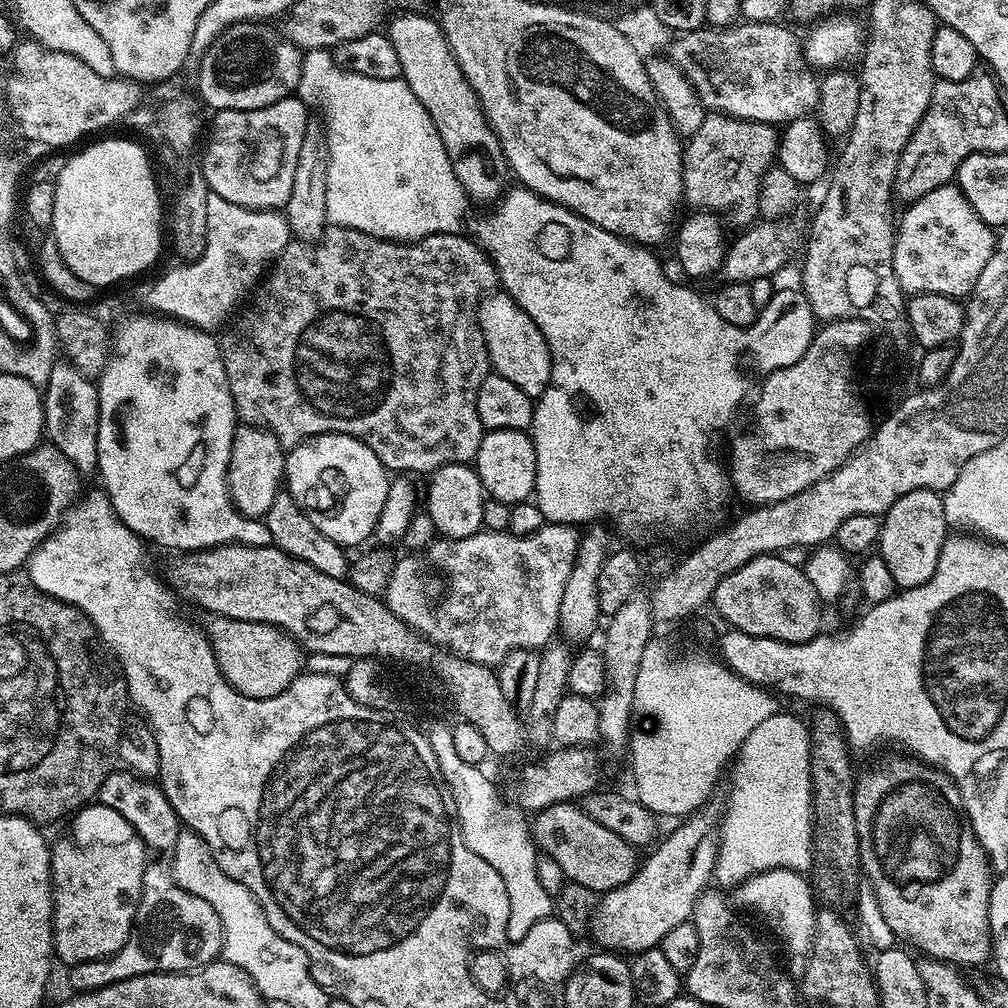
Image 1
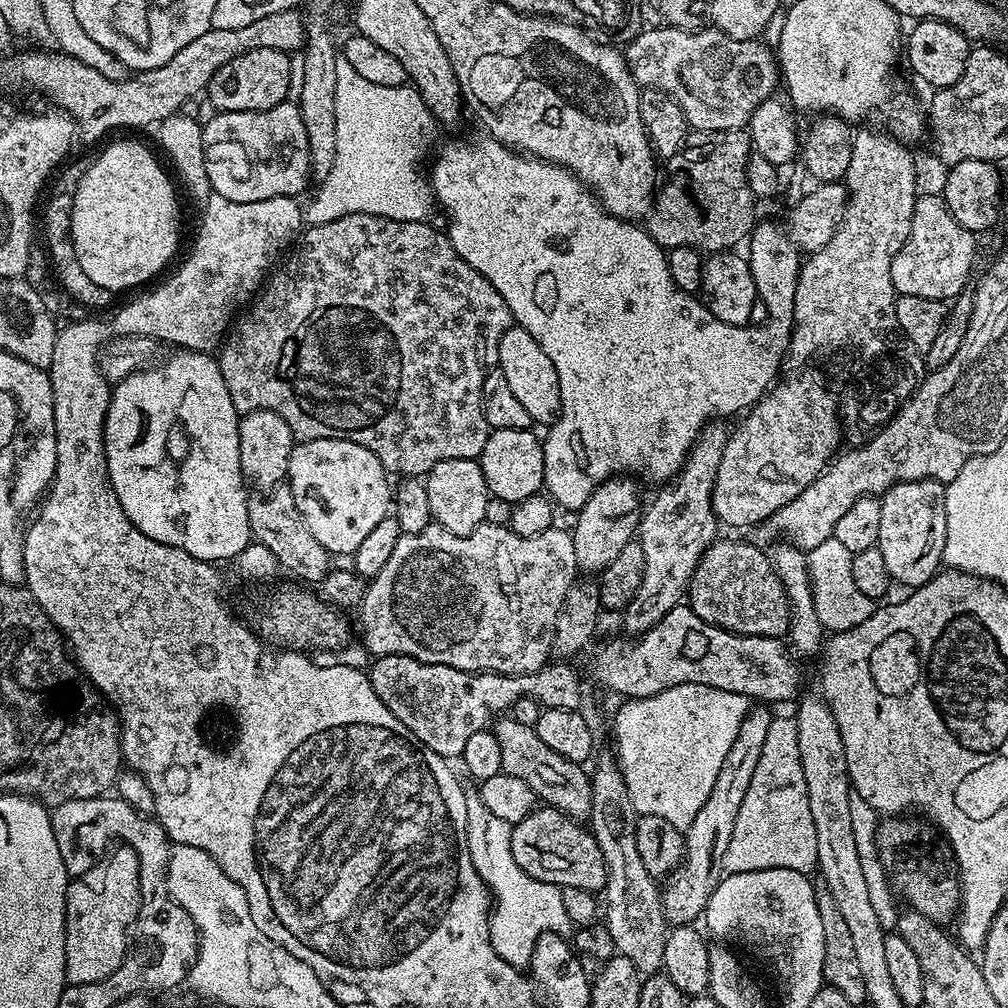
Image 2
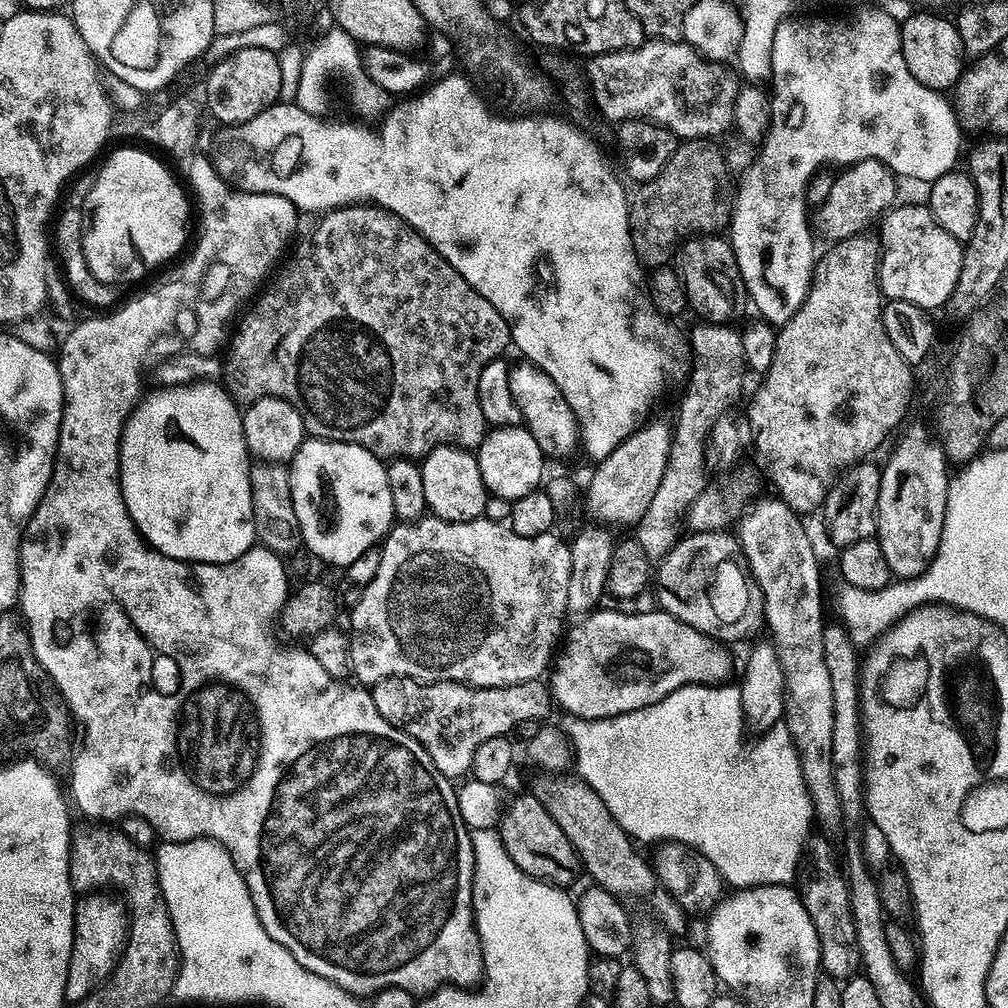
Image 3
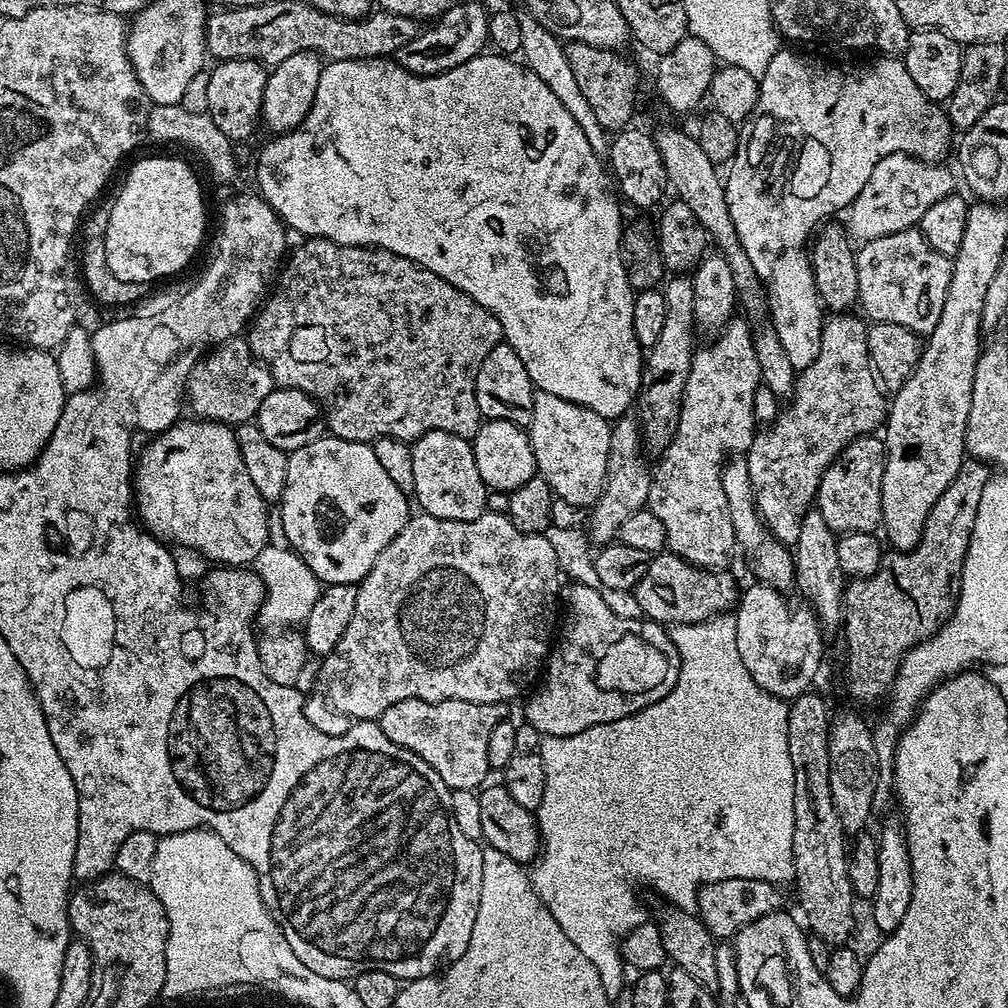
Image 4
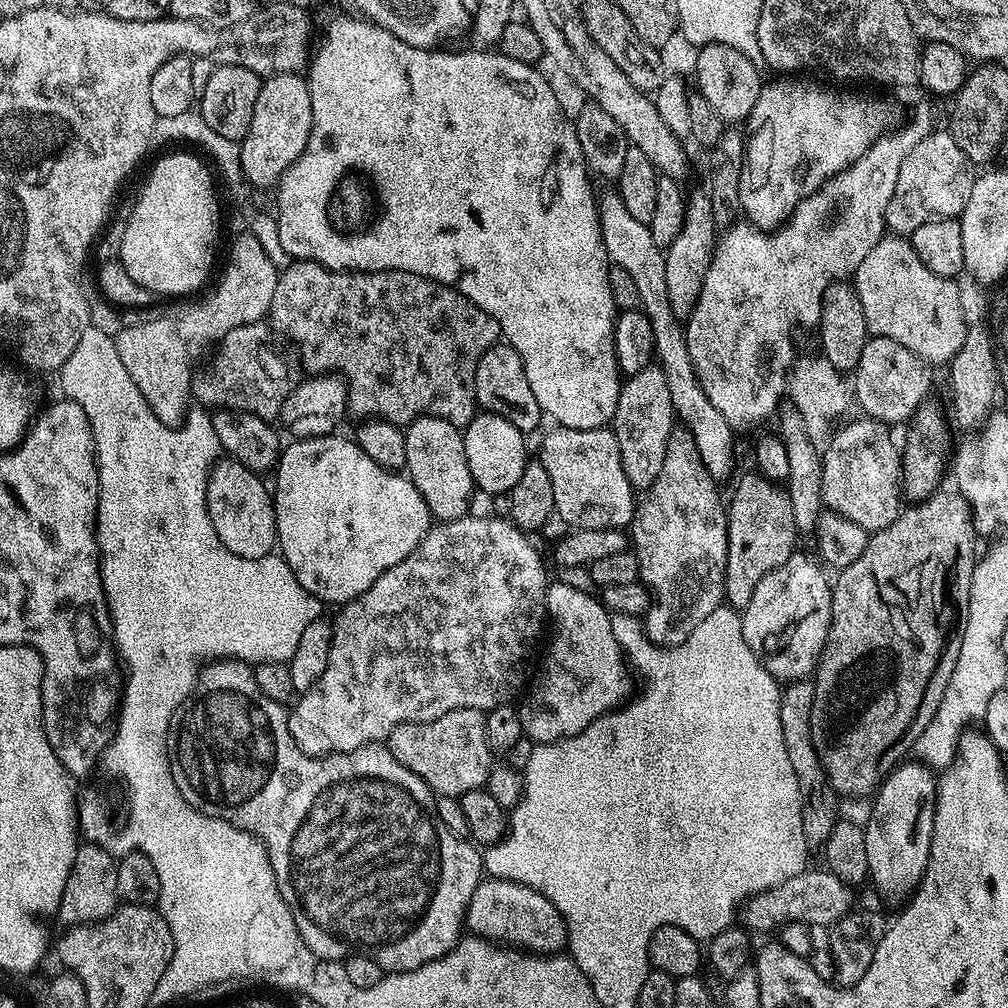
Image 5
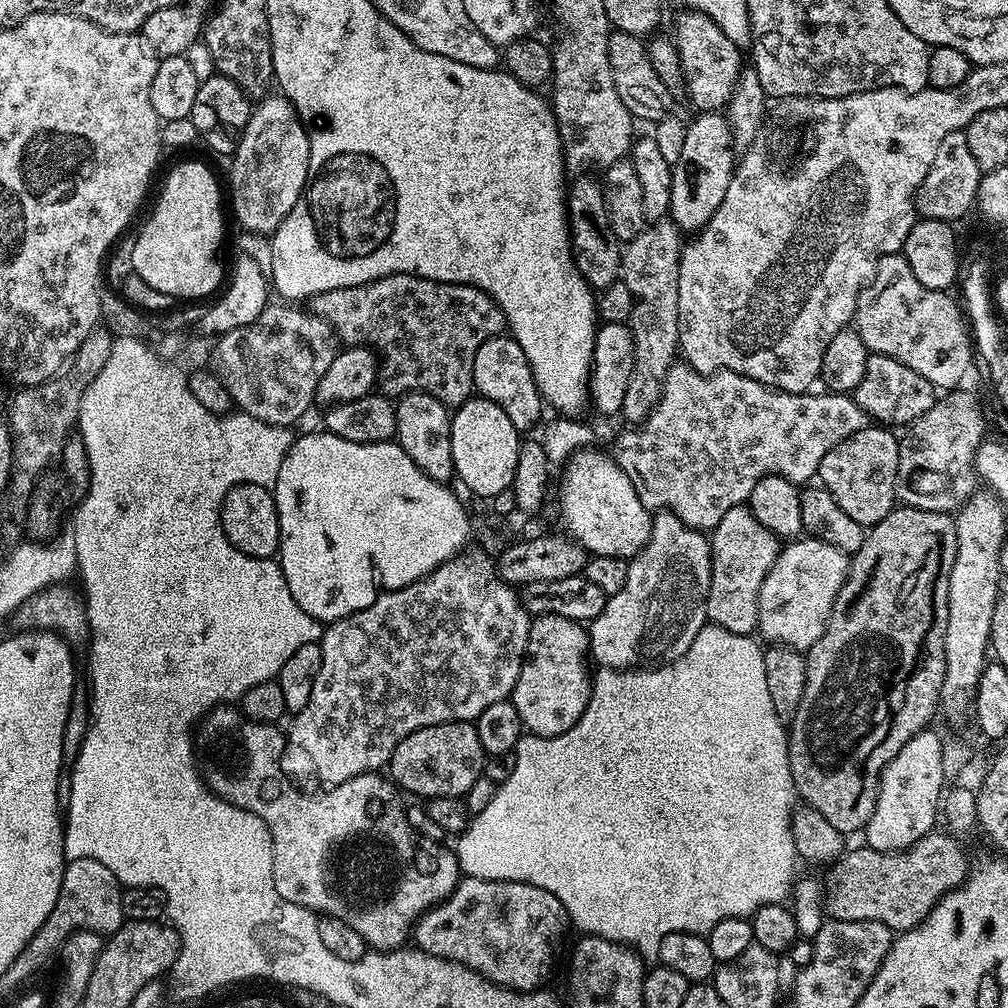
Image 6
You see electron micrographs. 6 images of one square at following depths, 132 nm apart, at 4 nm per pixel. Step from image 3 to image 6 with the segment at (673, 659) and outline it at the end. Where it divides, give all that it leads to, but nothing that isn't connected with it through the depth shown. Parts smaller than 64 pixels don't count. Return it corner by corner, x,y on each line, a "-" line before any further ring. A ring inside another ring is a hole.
561,616
533,619
524,665
520,667
518,682
510,697
512,705
518,710
518,718
531,735
557,736
570,730
570,726
582,718
592,693
588,664
588,630
581,621

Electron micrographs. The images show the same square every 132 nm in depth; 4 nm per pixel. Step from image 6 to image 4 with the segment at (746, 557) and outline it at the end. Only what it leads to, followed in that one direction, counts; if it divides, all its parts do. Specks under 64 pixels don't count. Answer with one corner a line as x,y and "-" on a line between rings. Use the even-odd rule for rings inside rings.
832,314
825,319
818,358
797,375
794,395
790,400
792,405
789,408
785,407
773,424
757,431
746,453
756,509
760,511
764,525
783,544
789,546
795,546
798,542
798,526
809,508
813,507
825,468
836,461
838,454
850,442
854,442
860,436
873,435
885,423
890,407
885,389
872,370
865,321
859,315
850,315
852,314

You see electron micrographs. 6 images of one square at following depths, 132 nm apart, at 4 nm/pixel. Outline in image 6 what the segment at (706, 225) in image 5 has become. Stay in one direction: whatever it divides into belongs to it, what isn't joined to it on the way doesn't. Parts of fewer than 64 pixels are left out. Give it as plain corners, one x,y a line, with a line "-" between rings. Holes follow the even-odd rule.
700,112
697,117
696,121
688,124
682,158
678,158
673,167
670,186
670,219
684,234
699,232
706,226
706,222
710,222
710,218
714,218
714,210
722,206
732,171
738,163
738,153
732,147
732,127
728,124
727,115

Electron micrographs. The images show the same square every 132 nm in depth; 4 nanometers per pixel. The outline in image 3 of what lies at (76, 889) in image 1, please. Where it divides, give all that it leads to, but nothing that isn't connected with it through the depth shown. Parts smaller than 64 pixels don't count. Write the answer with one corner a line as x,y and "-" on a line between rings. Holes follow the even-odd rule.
88,894
76,906
76,937
72,943
70,966
66,970
65,1001
74,1006
86,999
92,989
101,983
102,977
111,976
118,963
122,945
126,939
126,912
117,900
110,900
106,894

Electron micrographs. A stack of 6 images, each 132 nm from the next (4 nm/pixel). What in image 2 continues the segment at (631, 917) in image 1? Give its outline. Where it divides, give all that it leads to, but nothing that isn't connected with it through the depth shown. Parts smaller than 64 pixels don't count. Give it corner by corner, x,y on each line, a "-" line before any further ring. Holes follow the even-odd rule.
749,707
746,718
742,718
742,726
738,726
738,735
734,737
734,743
718,770
718,778
714,778
710,798
702,802
702,810
698,810
694,822
690,822
684,832
684,859
673,872
668,873
662,884
664,915
673,925
695,921
695,916
697,919
703,913
710,894
725,875
724,855
730,846
734,822
738,822
742,798
746,798
746,790
750,790
750,778
754,778
758,758
762,756
762,745
766,742
766,733
774,718
774,712
768,708
771,707

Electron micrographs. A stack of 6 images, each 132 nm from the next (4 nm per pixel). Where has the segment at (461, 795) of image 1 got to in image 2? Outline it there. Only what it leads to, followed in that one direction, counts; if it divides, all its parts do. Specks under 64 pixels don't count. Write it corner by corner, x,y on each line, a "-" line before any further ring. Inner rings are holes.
465,791
466,798
466,838
474,870
488,885
494,903
490,908
488,929
494,950
503,960
517,966
532,963
532,951
543,932
567,933
570,921
566,906
562,906
562,894
555,884
547,884
522,870
514,862
512,853
512,825
507,824
498,814
487,809
479,791

